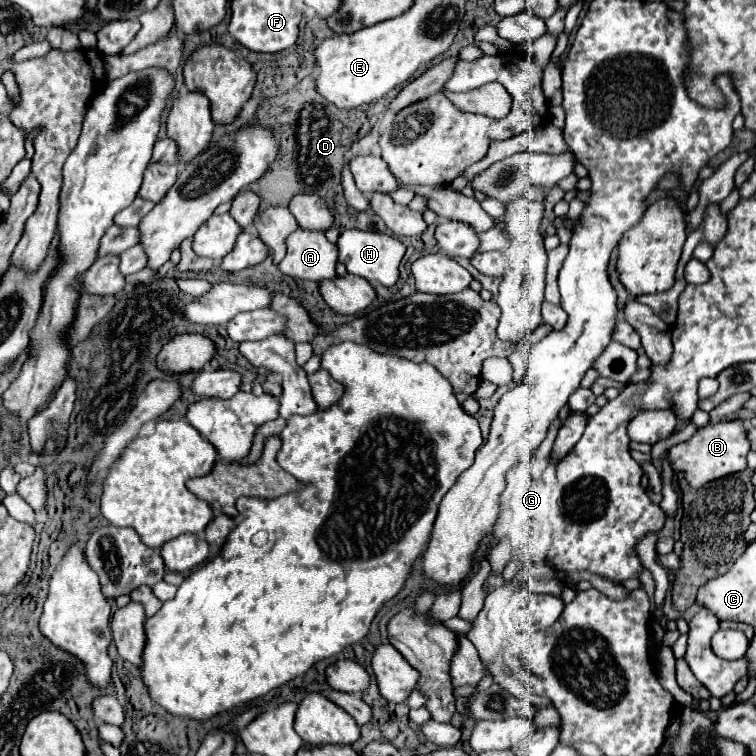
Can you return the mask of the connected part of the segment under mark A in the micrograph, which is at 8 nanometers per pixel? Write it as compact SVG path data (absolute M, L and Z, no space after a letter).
M298 228L286 240L288 252L278 264L280 272L298 280L332 280L336 278L338 246L328 242L322 232Z

